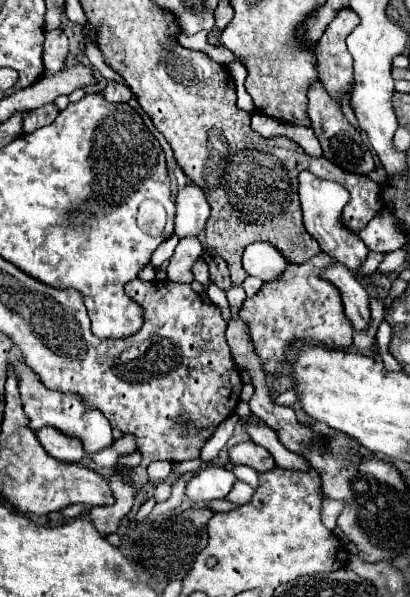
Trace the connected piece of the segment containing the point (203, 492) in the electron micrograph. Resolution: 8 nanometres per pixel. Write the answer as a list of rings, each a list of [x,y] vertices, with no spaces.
[[[208,466],[190,478],[190,482],[186,484],[186,496],[196,502],[198,500],[210,502],[216,498],[226,498],[234,482],[236,482],[236,476],[230,470]]]

